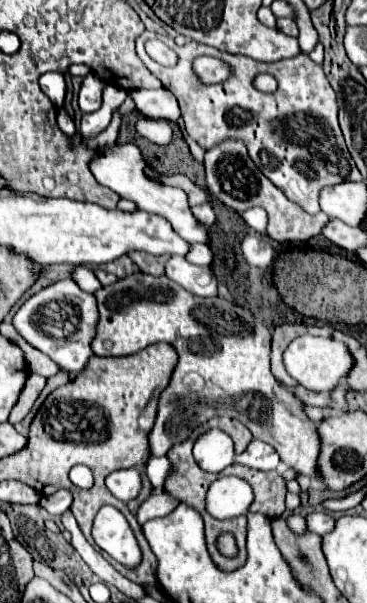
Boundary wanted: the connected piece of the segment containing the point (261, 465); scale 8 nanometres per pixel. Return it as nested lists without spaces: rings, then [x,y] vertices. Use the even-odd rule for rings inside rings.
[[[254,439],[248,445],[248,449],[242,455],[238,455],[238,461],[244,463],[244,465],[248,465],[248,467],[252,467],[252,469],[274,471],[274,469],[278,469],[280,457],[278,457],[278,453],[270,445]]]

